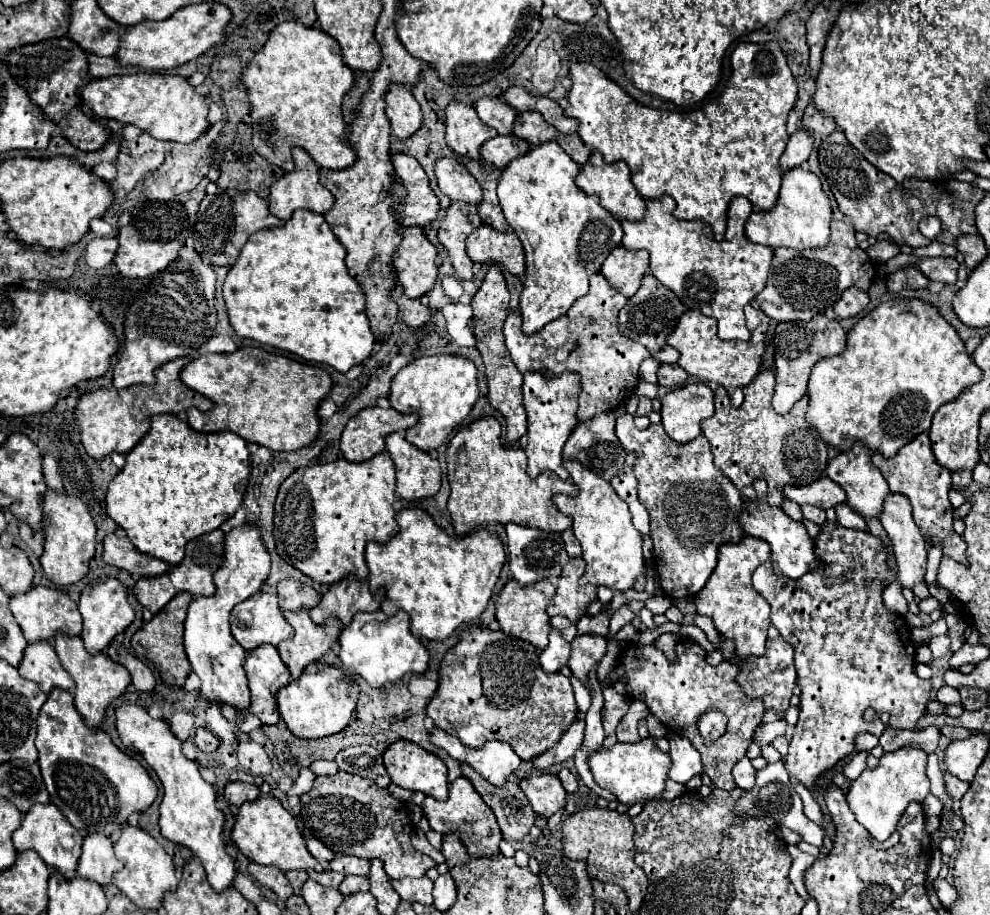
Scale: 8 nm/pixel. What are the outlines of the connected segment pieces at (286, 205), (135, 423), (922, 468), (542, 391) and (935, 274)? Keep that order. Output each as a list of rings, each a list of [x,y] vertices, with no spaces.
[[[301,147],[293,149],[293,161],[295,161],[295,169],[285,173],[281,179],[277,179],[273,185],[271,185],[271,195],[269,195],[269,211],[287,221],[291,217],[291,213],[295,209],[309,209],[309,211],[315,211],[315,213],[325,213],[333,207],[335,199],[333,195],[319,183],[319,167],[315,165],[315,161],[309,157],[309,153],[305,153]]]
[[[173,359],[167,365],[157,367],[157,381],[153,385],[133,385],[123,391],[111,389],[111,391],[93,391],[81,395],[77,407],[75,407],[75,421],[81,433],[81,443],[89,457],[103,459],[111,453],[129,453],[149,431],[149,419],[157,413],[171,413],[181,415],[189,407],[197,407],[201,411],[209,411],[213,403],[193,393],[189,387],[185,387],[179,379],[179,369],[189,363],[189,359]]]
[[[927,433],[917,435],[909,445],[903,445],[893,457],[881,457],[881,453],[873,453],[873,463],[879,467],[881,475],[885,477],[889,489],[893,493],[907,495],[913,507],[913,519],[915,523],[933,537],[933,545],[939,545],[943,541],[943,555],[953,557],[955,561],[967,561],[965,549],[967,543],[961,535],[953,531],[953,507],[947,499],[947,493],[951,489],[951,471],[947,471],[943,465],[937,463],[931,451],[931,441]]]
[[[541,371],[525,373],[523,399],[527,409],[527,433],[523,437],[523,451],[527,455],[527,473],[537,477],[541,471],[555,471],[561,479],[569,479],[563,467],[563,445],[577,425],[577,395],[581,391],[577,373],[561,373],[557,377],[545,377]]]
[[[923,257],[917,261],[917,267],[929,281],[939,281],[947,285],[957,281],[959,263],[953,257]]]

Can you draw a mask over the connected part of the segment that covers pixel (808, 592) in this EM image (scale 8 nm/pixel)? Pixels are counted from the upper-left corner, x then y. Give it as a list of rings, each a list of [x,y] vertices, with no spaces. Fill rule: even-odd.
[[[825,521],[821,533],[815,537],[815,553],[825,561],[825,569],[805,573],[797,581],[775,575],[771,563],[761,563],[753,573],[753,587],[771,605],[771,623],[781,637],[795,649],[797,685],[801,687],[799,721],[795,725],[793,739],[789,743],[789,755],[785,767],[791,777],[797,777],[807,789],[815,789],[815,779],[831,769],[841,757],[847,757],[855,749],[855,735],[871,731],[881,735],[885,727],[913,729],[925,715],[925,705],[931,697],[931,683],[923,681],[915,673],[915,645],[909,637],[909,627],[901,615],[891,613],[881,599],[883,589],[895,581],[897,567],[887,565],[887,547],[879,537],[867,531],[845,529],[839,523]],[[865,709],[875,711],[873,721],[865,721]],[[889,711],[889,723],[881,723],[881,713]]]

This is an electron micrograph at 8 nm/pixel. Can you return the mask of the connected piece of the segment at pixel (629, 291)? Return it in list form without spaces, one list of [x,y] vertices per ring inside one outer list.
[[[623,245],[613,249],[605,263],[601,265],[601,273],[607,281],[625,293],[625,297],[633,297],[641,285],[643,275],[649,267],[649,251],[629,251]]]

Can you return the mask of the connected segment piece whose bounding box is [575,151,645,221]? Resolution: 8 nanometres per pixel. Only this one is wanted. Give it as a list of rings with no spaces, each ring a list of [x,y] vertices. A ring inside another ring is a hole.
[[[593,151],[589,157],[589,165],[583,165],[579,175],[575,177],[575,183],[579,189],[583,189],[589,195],[599,195],[601,205],[611,211],[619,221],[629,219],[629,221],[639,221],[645,215],[645,199],[637,193],[637,189],[631,183],[631,173],[625,161],[615,161],[615,163],[605,163],[601,153]]]

